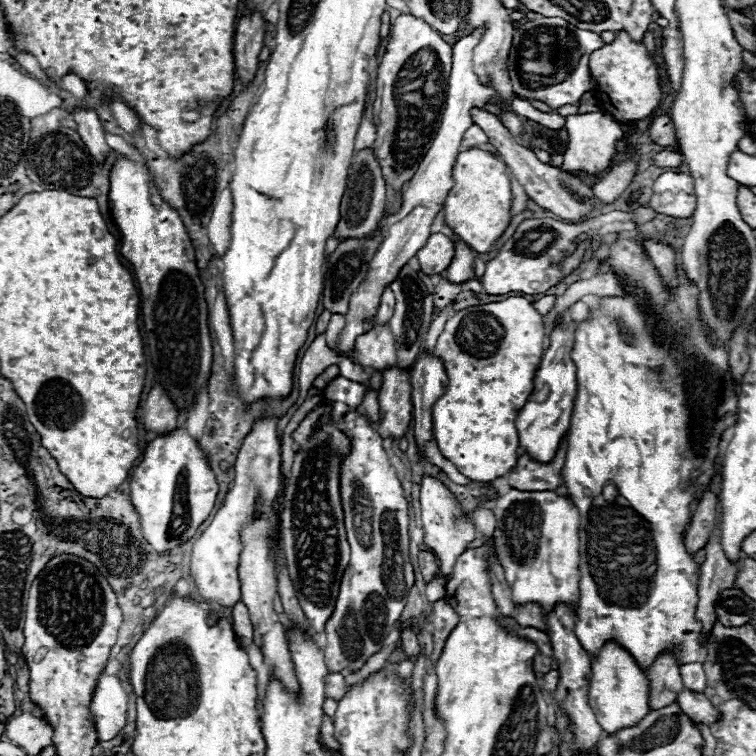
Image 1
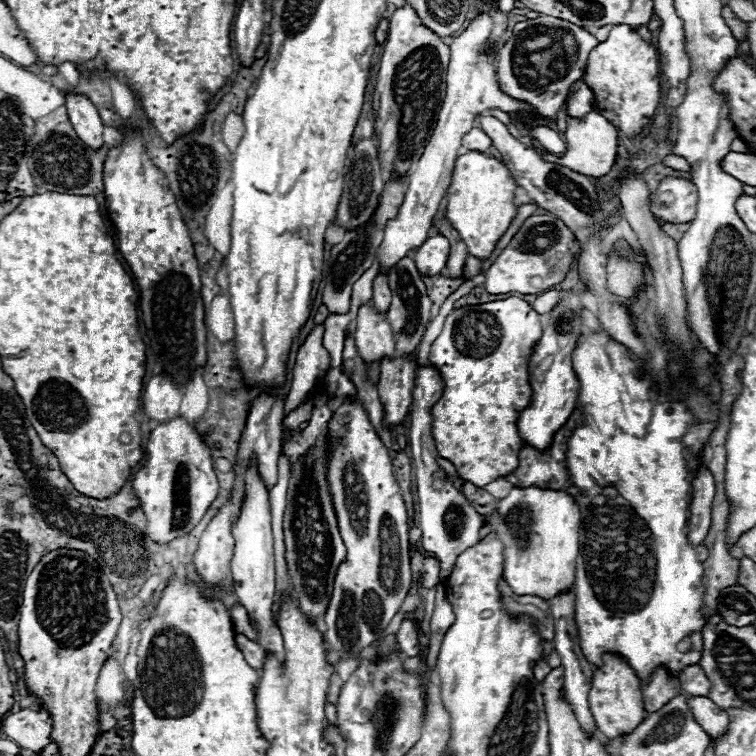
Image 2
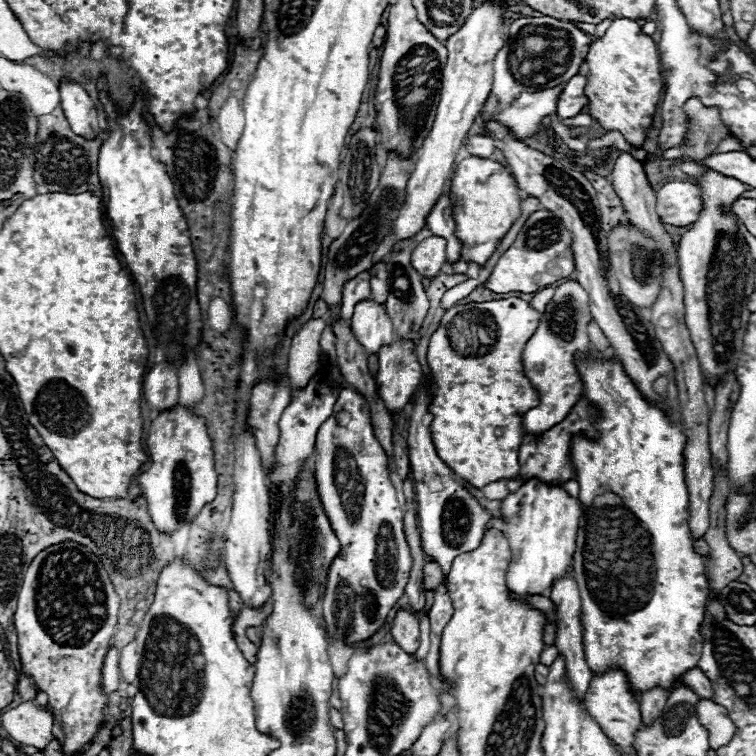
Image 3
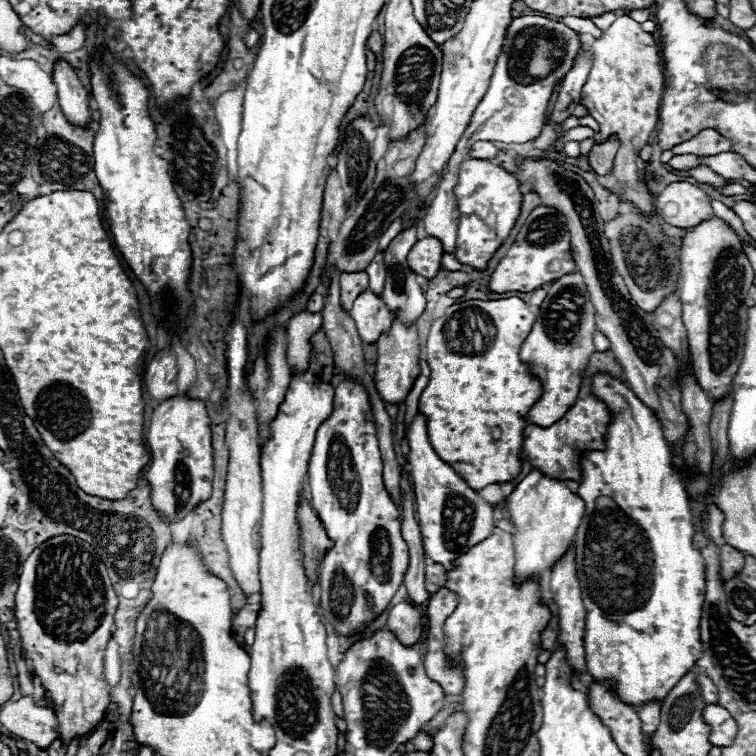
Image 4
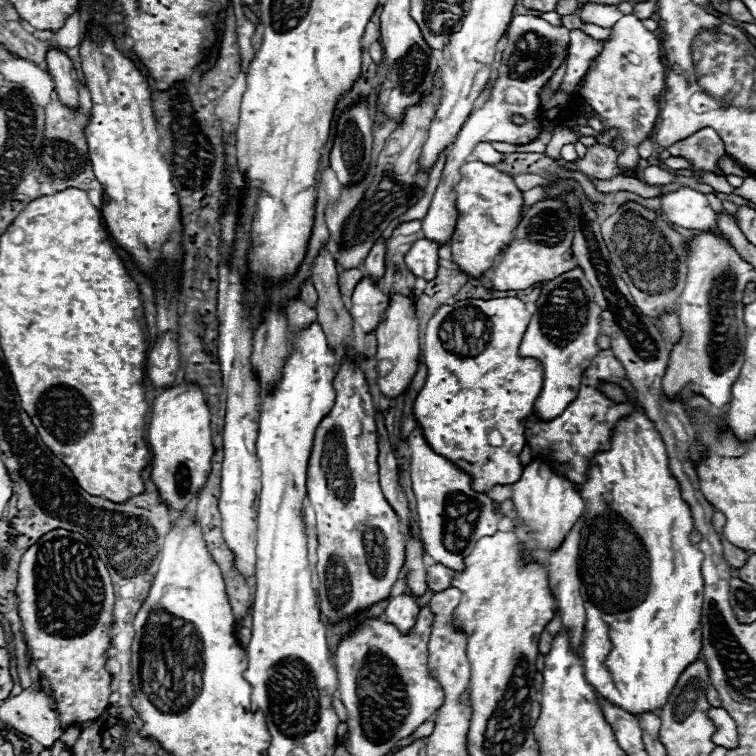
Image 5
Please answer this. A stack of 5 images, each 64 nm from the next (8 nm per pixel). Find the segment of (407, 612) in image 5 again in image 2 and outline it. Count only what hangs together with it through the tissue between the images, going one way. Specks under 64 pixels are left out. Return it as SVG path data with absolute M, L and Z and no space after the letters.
M404 620L398 634L398 644L400 644L400 650L408 656L418 656L420 652L420 646L418 646L418 628L412 620Z

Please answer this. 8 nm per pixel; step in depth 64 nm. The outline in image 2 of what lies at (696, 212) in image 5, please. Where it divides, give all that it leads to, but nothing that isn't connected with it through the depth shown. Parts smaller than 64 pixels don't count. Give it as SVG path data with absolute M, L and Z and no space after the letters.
M666 176L652 194L652 214L674 224L692 222L698 206L696 186L686 178Z

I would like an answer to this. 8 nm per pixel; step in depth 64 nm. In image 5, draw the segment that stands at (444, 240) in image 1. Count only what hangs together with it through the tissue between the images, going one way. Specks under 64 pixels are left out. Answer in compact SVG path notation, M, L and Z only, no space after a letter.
M422 238L412 244L406 254L406 264L414 276L424 280L436 278L438 272L438 244L434 240Z

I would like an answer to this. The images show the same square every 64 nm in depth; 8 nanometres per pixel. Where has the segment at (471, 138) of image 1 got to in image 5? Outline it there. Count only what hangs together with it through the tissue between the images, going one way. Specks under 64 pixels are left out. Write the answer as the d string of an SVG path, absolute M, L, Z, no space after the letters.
M480 142L480 144L476 144L476 148L472 150L472 158L482 160L482 162L486 162L486 164L496 164L496 162L502 160L502 154L496 152L490 142Z

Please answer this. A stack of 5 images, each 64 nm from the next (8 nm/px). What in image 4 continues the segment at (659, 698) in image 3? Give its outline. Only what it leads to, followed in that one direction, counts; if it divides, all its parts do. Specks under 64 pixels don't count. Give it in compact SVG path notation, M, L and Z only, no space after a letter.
M652 700L652 702L646 702L642 706L638 706L638 716L642 720L642 732L644 734L650 734L658 728L660 724L660 708L662 708L662 702L660 700Z

